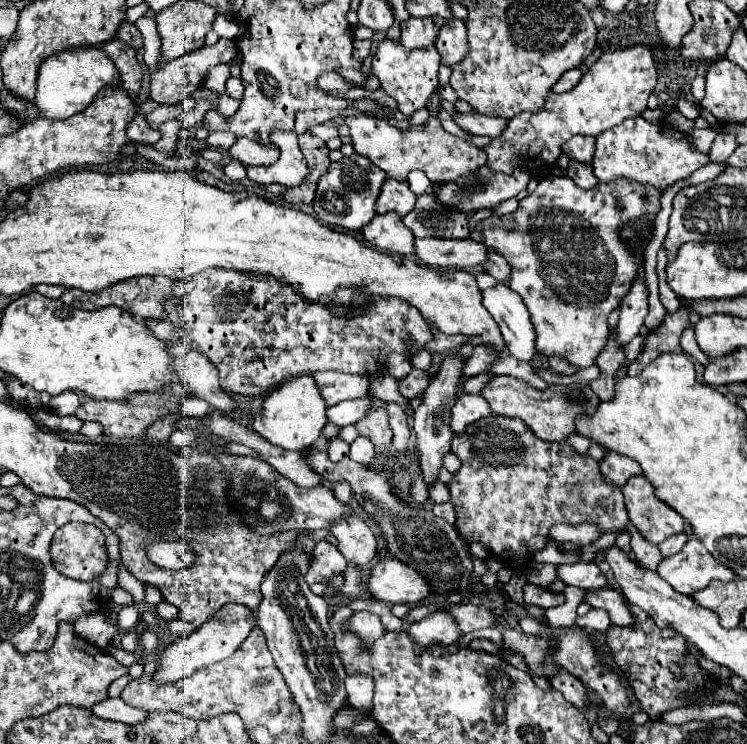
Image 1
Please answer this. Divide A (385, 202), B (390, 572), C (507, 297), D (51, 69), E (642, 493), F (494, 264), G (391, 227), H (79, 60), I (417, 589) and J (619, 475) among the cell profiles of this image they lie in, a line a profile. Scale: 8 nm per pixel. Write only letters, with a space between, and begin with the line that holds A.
A
B I
C
D H
E
F
G
J

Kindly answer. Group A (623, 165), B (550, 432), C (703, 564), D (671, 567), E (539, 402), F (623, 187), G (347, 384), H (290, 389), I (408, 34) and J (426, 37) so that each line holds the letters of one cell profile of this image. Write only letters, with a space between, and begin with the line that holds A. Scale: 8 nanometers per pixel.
A
B E
C D
F
G
H
I J

